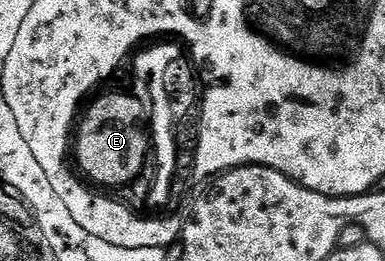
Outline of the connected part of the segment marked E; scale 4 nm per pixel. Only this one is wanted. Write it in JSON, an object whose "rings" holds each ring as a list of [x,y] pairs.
{"rings":[[[113,92],[97,99],[82,122],[80,119],[75,132],[73,154],[77,156],[84,174],[105,186],[123,186],[133,181],[140,174],[146,156],[147,159],[149,156],[146,116],[146,105],[129,94]]]}

